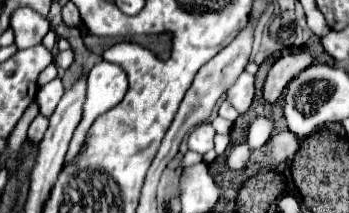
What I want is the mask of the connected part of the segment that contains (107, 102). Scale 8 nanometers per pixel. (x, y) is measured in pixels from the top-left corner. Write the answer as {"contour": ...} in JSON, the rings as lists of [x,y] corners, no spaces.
{"contour":[[[100,61],[90,69],[90,73],[88,73],[88,97],[84,103],[84,117],[82,117],[82,123],[78,125],[78,129],[70,141],[64,165],[70,163],[78,155],[78,151],[82,149],[92,121],[102,111],[108,111],[114,105],[118,105],[124,99],[126,91],[128,91],[126,73],[116,63]]]}

